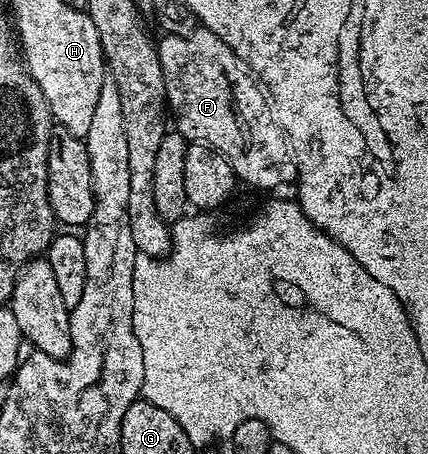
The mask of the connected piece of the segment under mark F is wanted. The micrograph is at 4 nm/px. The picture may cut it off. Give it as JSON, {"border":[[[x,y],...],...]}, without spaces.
{"border":[[[199,28],[188,32],[188,36],[172,36],[162,34],[157,39],[158,59],[164,72],[164,88],[166,101],[172,122],[176,125],[177,133],[186,137],[187,143],[199,142],[224,156],[228,164],[232,164],[234,175],[239,183],[247,182],[258,190],[274,190],[277,186],[286,186],[298,177],[298,169],[290,146],[286,143],[286,135],[276,121],[275,111],[268,101],[261,85],[253,74],[238,59],[236,52],[220,40],[213,32]]]}

